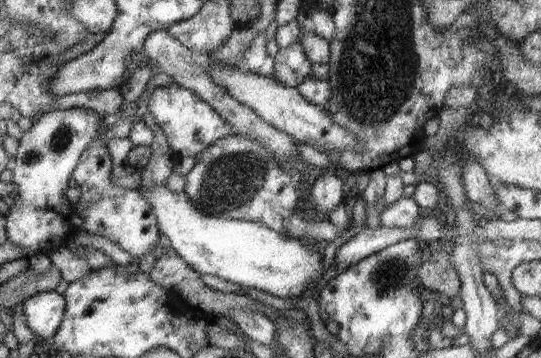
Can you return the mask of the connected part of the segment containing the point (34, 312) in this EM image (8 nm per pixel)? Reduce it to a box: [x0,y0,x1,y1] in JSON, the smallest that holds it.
[24,290,65,340]

